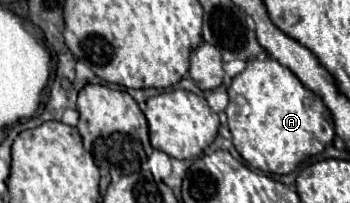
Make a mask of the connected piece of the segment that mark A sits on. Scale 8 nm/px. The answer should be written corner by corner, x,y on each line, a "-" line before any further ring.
254,57
228,87
228,127
236,151
254,169
270,175
292,173
304,157
324,151
334,141
334,121
322,99
272,57

